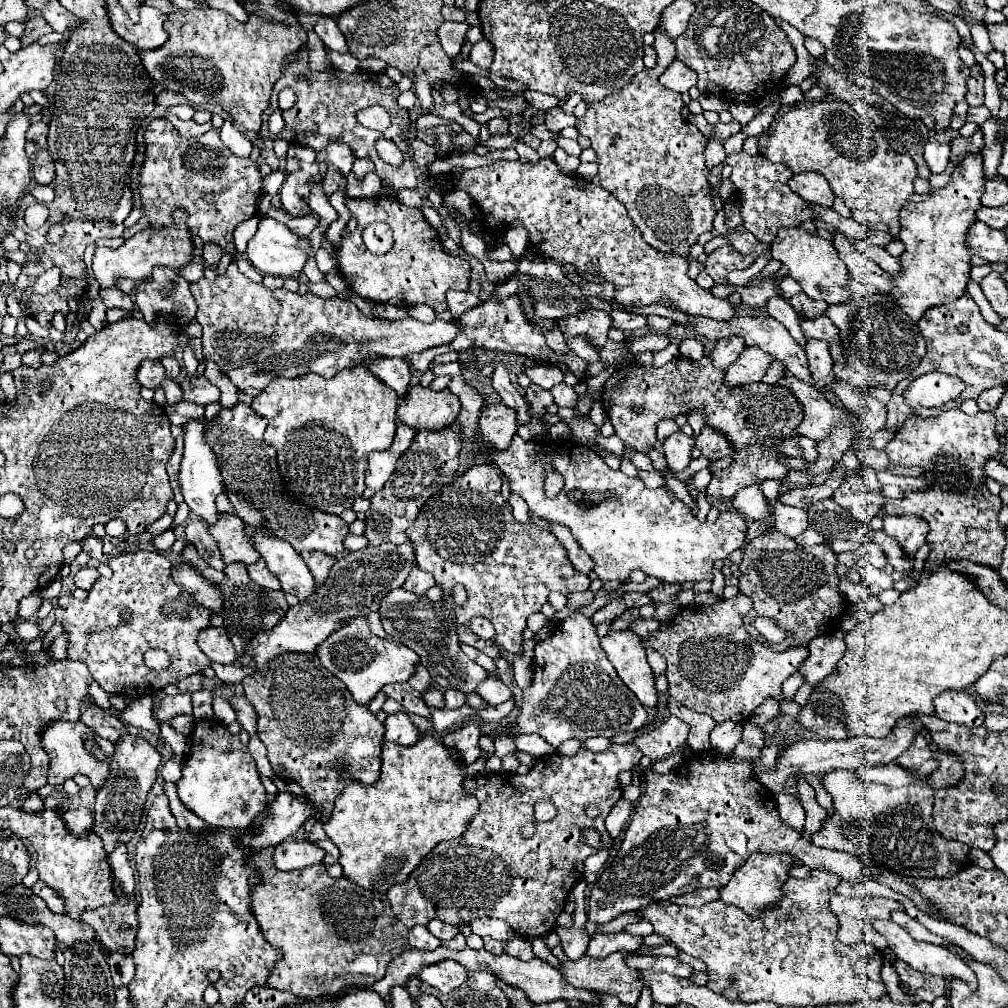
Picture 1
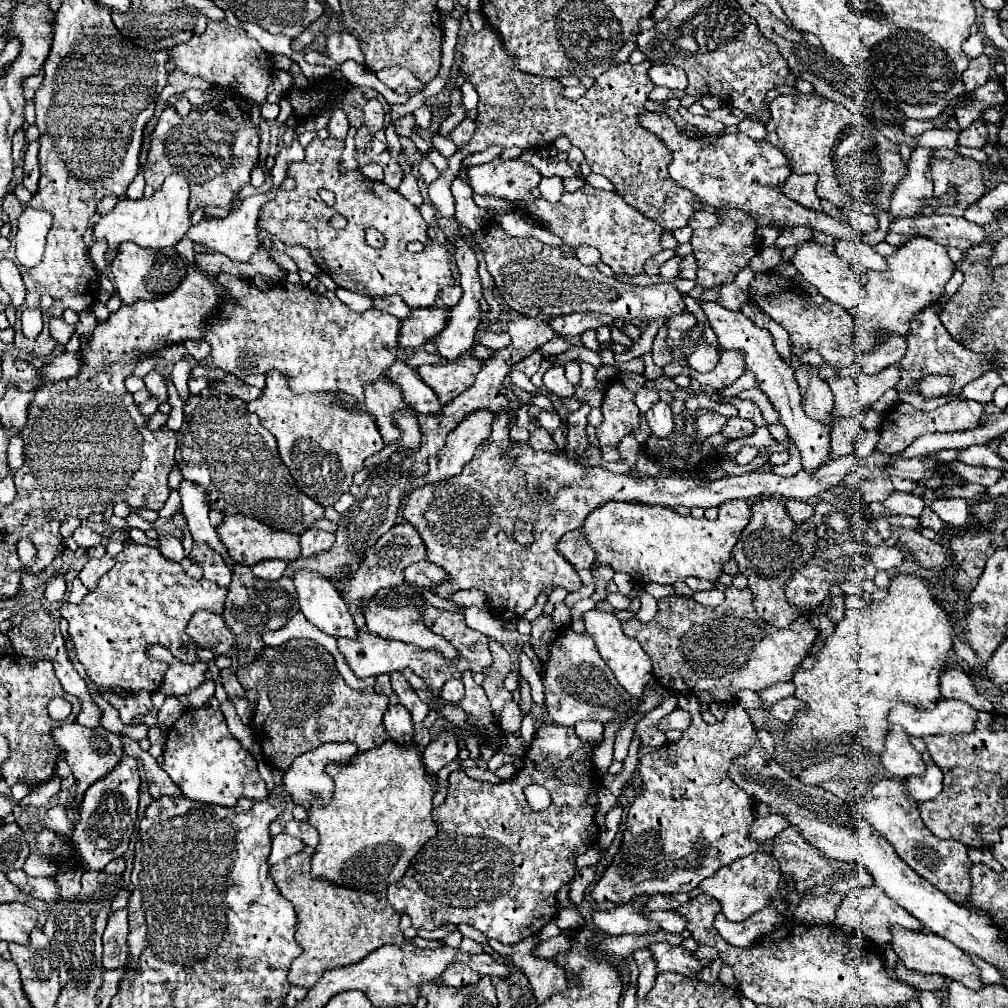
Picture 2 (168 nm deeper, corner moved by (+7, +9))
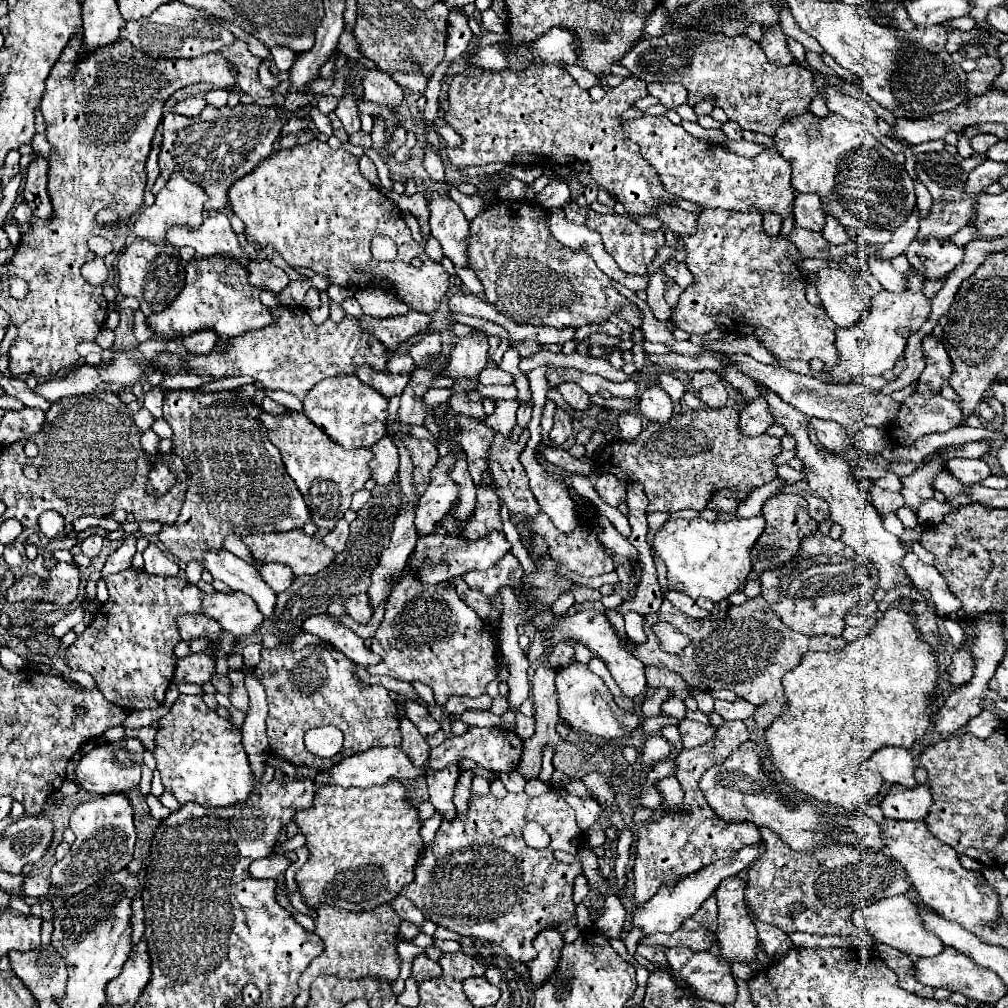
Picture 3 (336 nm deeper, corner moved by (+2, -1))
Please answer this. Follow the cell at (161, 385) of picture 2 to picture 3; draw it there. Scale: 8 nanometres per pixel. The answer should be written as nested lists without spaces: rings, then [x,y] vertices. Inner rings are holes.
[[[151,387],[145,397],[143,397],[143,407],[155,417],[161,419],[163,417],[163,399],[165,399],[165,389],[161,387]]]

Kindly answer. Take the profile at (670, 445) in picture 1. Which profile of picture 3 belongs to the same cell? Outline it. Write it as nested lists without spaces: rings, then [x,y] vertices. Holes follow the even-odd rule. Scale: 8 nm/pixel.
[[[649,385],[639,395],[639,411],[649,421],[667,423],[673,415],[673,403],[671,397],[659,385]]]

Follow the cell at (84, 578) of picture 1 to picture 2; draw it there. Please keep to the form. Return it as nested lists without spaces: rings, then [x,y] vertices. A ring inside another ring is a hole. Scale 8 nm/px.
[[[104,555],[102,559],[90,557],[90,559],[86,561],[86,565],[84,565],[84,569],[78,573],[78,579],[80,579],[88,589],[92,589],[94,583],[98,581],[98,577],[100,577],[102,573],[106,573],[112,565],[114,565],[114,559],[108,557],[108,555]]]

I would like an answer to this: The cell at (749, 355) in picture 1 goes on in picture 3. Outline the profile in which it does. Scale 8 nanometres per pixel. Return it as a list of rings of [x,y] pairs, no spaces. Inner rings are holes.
[[[719,381],[719,383],[715,383],[713,387],[711,387],[711,385],[703,387],[703,389],[699,391],[699,399],[701,399],[707,407],[711,407],[711,409],[719,409],[719,407],[727,405],[729,393],[727,393],[727,389],[725,389],[725,383]]]

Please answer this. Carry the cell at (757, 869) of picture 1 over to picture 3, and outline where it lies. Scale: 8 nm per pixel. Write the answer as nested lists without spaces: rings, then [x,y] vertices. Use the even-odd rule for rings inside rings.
[[[735,875],[735,877],[727,877],[715,891],[715,899],[719,905],[719,929],[715,935],[719,941],[719,957],[723,957],[725,961],[737,961],[737,963],[749,965],[749,963],[757,961],[759,941],[757,941],[755,925],[745,911],[745,899],[743,899],[745,887],[747,887],[747,881],[743,877]]]

